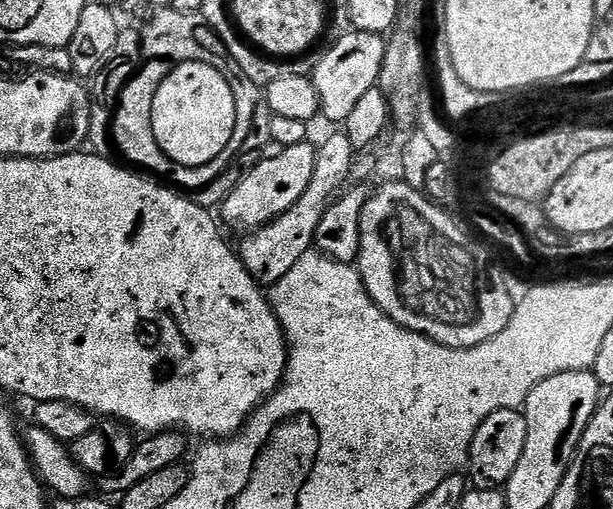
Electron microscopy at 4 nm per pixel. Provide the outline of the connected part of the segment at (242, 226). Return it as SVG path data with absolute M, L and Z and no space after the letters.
M307 140L300 144L281 147L274 152L278 154L272 155L271 158L270 155L263 157L262 162L256 164L256 168L245 171L236 184L232 196L228 196L228 200L222 202L221 221L223 223L226 221L234 230L253 232L276 220L284 212L288 212L288 208L292 208L292 204L296 204L300 196L304 196L308 184L312 184L318 155L315 143L312 142Z

